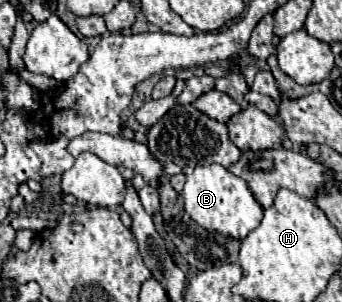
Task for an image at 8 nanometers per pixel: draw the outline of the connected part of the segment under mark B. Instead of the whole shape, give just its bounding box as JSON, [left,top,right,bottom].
[182,165,262,239]

